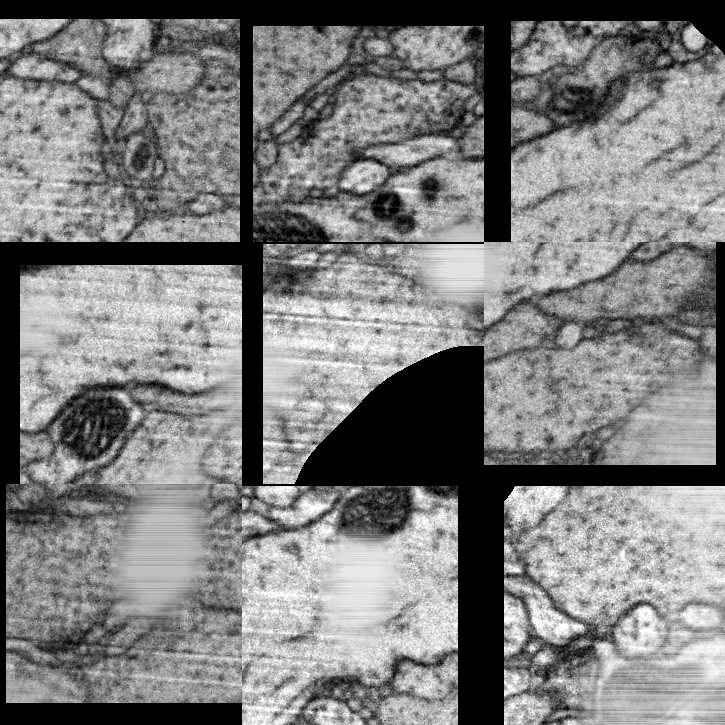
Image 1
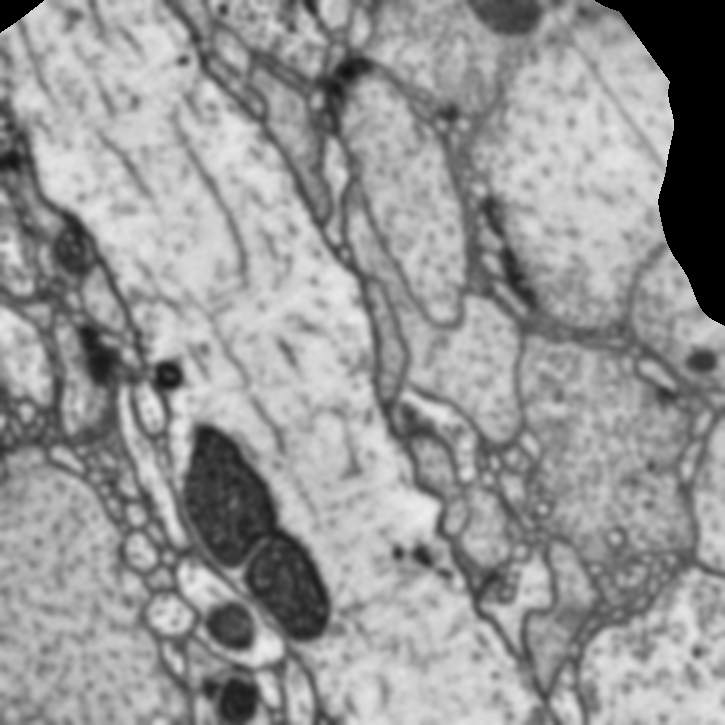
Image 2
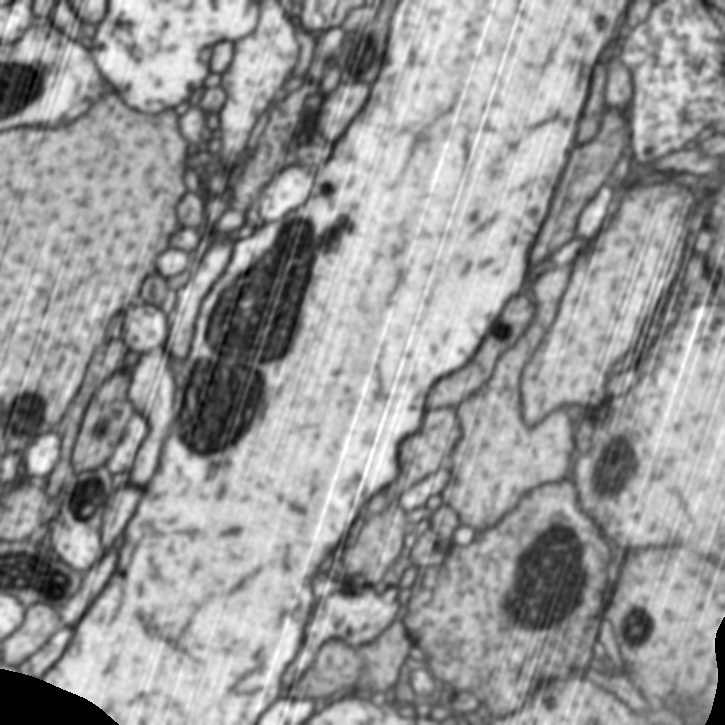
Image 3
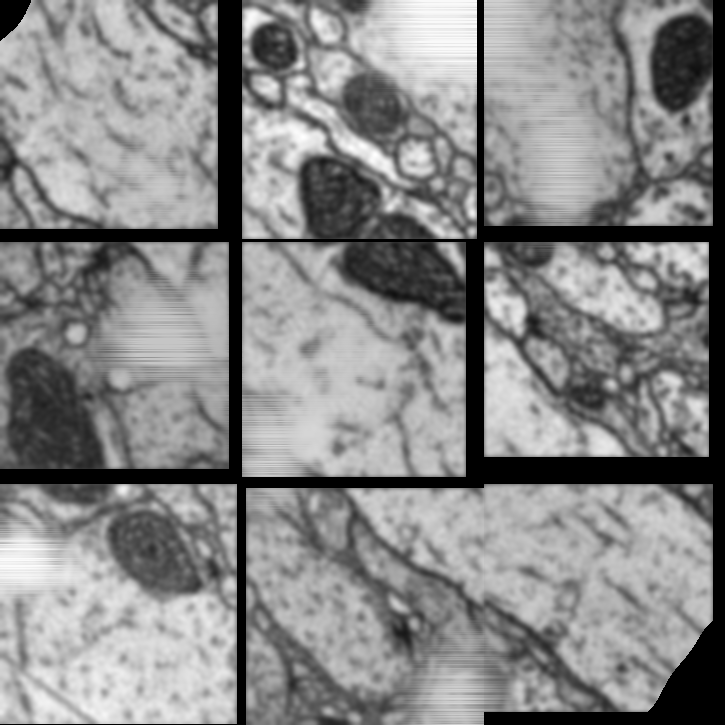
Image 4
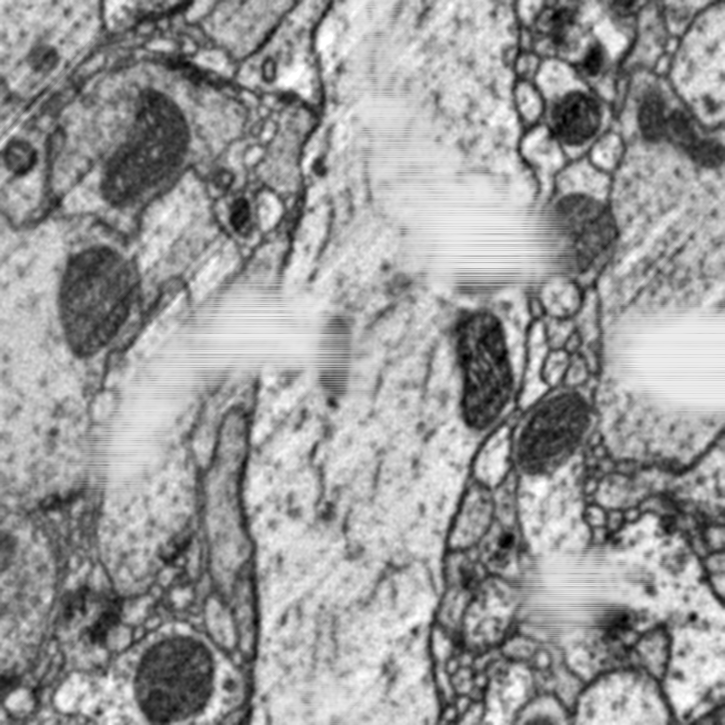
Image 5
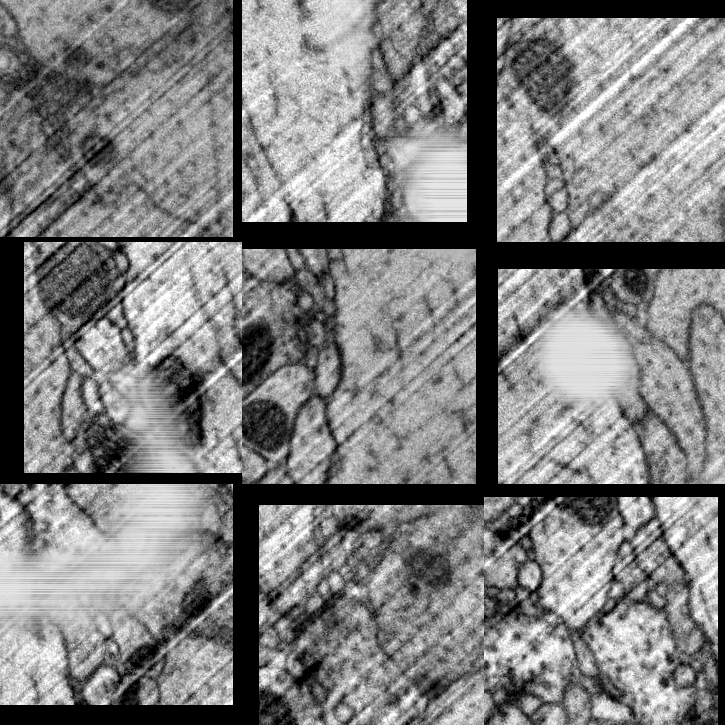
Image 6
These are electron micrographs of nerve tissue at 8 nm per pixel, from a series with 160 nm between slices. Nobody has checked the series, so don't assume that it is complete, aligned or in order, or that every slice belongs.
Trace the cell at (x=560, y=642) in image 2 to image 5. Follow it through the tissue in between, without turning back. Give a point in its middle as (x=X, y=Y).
(x=244, y=24)

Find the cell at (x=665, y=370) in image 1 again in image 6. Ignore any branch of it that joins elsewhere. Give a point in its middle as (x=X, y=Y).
(x=503, y=222)

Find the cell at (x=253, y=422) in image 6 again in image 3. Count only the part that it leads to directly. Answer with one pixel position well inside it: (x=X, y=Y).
(x=73, y=535)

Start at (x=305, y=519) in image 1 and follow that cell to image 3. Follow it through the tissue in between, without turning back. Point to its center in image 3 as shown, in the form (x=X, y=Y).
(x=118, y=508)

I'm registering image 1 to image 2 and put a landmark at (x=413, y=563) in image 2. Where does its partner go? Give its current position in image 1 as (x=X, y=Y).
(x=388, y=639)

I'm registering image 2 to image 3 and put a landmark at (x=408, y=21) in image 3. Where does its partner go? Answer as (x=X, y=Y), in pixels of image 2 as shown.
(x=71, y=216)

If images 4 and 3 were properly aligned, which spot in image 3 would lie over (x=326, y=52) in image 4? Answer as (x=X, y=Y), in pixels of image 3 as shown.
(x=76, y=443)

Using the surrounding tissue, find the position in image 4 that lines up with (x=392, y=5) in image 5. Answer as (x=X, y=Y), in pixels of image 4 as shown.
(x=69, y=112)

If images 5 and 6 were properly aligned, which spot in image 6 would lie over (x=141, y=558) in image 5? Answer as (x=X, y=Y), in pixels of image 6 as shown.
(x=293, y=589)

